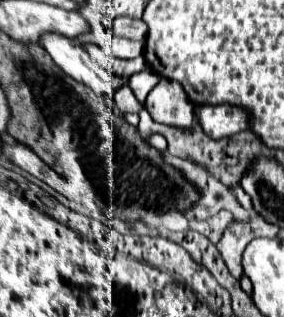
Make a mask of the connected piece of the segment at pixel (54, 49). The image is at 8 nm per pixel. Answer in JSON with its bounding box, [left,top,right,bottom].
[41,32,127,96]

